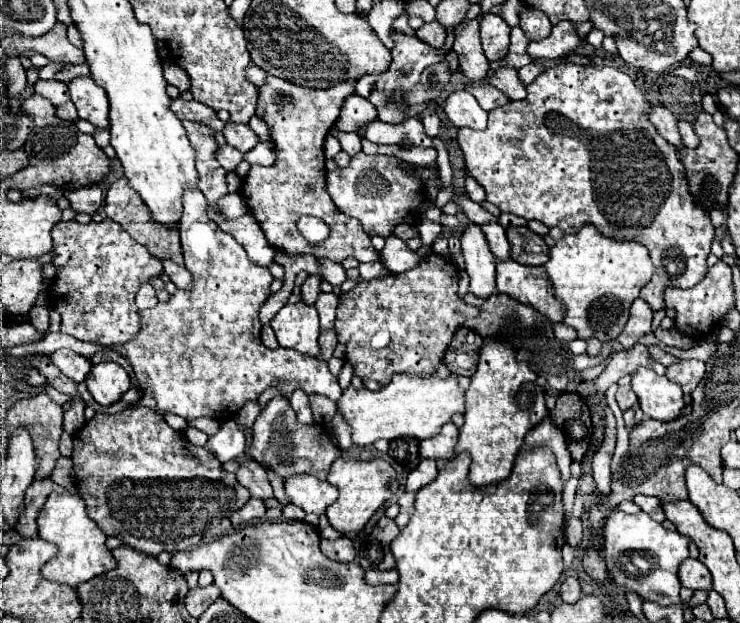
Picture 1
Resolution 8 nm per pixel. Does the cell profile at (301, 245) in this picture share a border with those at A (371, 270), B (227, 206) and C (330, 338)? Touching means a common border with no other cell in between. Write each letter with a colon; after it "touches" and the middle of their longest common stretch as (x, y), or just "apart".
A: touches (369, 261)
B: touches (244, 199)
C: apart

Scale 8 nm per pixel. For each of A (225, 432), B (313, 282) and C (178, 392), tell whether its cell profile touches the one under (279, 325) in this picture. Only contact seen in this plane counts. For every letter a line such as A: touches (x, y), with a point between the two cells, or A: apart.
A: apart
B: touches (308, 302)
C: touches (298, 351)

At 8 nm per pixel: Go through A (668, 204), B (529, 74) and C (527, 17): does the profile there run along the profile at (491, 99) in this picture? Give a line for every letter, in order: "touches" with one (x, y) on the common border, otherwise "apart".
A: touches (498, 106)
B: apart
C: apart

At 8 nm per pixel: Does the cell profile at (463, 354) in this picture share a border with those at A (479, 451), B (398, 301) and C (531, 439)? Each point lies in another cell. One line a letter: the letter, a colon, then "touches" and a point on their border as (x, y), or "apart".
A: touches (478, 359)
B: touches (449, 343)
C: apart

